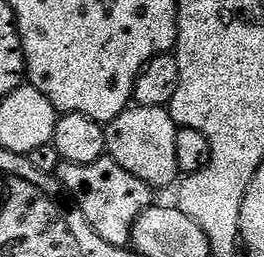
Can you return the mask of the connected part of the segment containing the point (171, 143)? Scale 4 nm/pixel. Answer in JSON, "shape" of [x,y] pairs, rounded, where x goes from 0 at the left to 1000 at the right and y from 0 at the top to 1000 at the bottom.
{"shape":[[[485,416],[443,463],[402,475],[405,591],[489,681],[534,696],[534,712],[568,720],[602,743],[629,720],[659,724],[686,677],[670,650],[670,490],[644,436],[621,416]]]}

